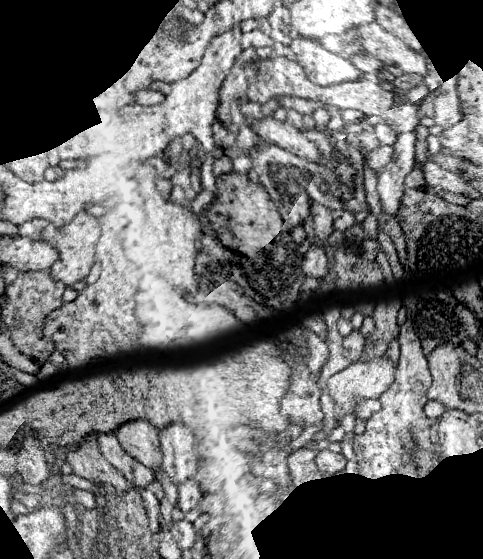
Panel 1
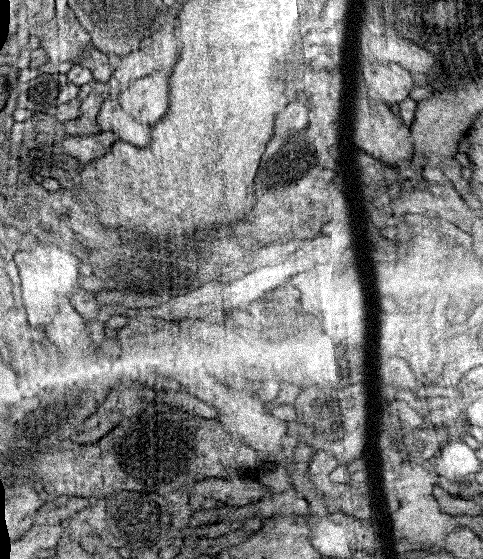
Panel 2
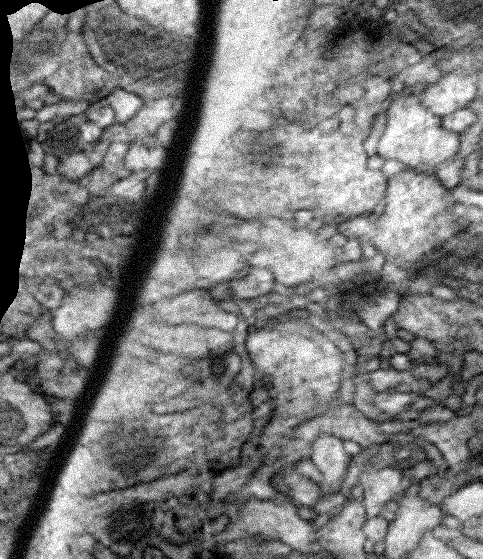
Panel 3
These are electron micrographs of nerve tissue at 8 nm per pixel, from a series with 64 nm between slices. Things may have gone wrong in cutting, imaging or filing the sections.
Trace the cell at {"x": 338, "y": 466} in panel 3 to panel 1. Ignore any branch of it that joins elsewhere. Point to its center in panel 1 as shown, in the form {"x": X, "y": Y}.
{"x": 398, "y": 114}

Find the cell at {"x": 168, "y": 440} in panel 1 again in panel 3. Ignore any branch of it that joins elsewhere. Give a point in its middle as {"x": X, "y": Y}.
{"x": 137, "y": 160}

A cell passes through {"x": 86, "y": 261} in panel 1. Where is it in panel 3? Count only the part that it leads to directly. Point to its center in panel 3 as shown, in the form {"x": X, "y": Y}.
{"x": 411, "y": 136}

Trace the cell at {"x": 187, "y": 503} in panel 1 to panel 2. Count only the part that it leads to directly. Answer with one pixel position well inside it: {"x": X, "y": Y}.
{"x": 90, "y": 106}

